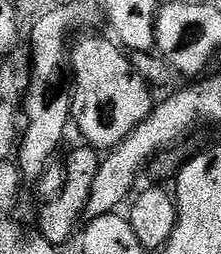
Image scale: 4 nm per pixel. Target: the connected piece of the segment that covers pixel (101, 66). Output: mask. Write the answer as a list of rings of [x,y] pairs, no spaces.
[[[110,37],[107,38],[83,38],[76,46],[74,43],[69,54],[69,74],[73,79],[69,90],[73,126],[83,133],[84,143],[100,152],[110,152],[120,146],[151,115],[153,109],[152,87],[143,81],[141,75],[135,73],[130,57]]]

